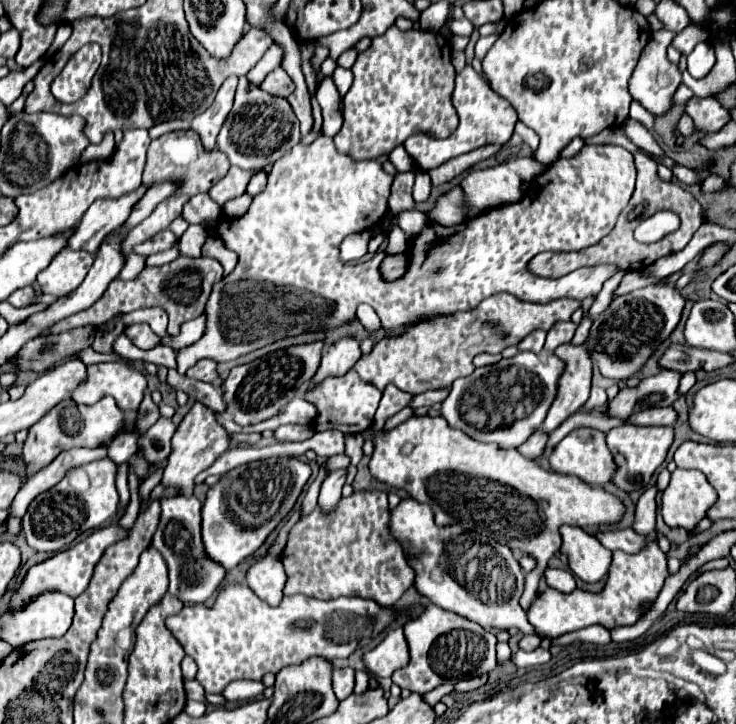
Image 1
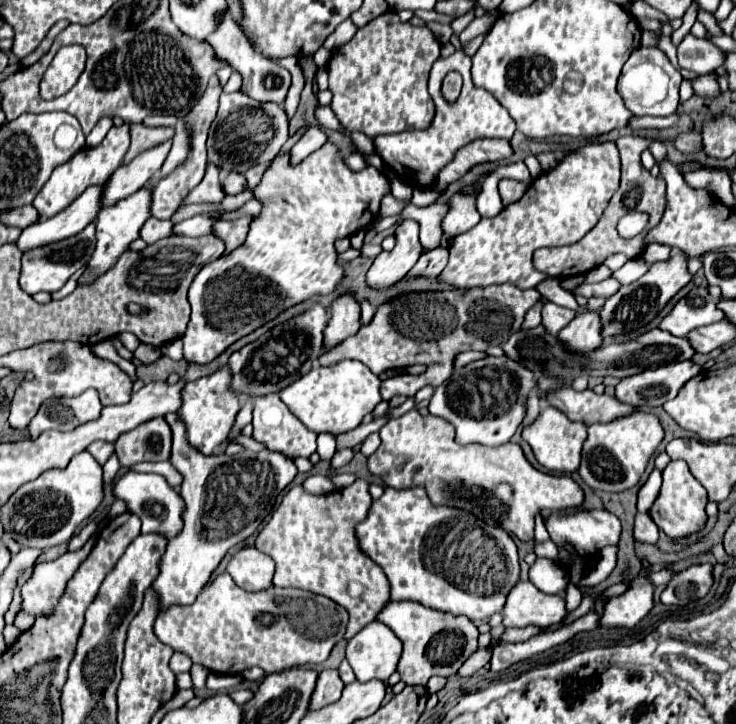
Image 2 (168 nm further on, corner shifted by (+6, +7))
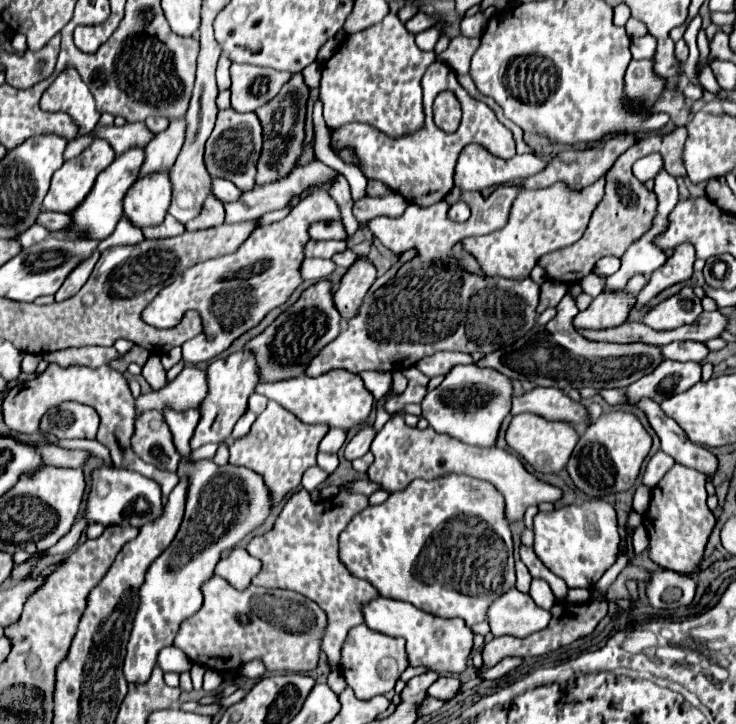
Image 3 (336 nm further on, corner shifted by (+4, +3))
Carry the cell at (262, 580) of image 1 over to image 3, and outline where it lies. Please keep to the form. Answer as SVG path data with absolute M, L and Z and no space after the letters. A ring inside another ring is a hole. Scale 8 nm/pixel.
M242 546L232 548L214 568L214 574L222 576L238 590L250 586L250 580L256 576L256 572L260 572L260 560L250 556Z

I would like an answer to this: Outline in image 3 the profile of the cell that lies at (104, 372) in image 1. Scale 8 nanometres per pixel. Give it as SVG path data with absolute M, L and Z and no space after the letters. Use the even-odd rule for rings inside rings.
M50 364L42 374L38 374L36 378L28 380L28 382L22 382L20 386L16 386L14 390L10 390L6 394L6 398L2 402L4 422L14 432L34 434L40 426L40 420L42 420L44 412L48 412L48 408L54 408L62 402L88 404L98 412L102 422L100 422L100 430L96 434L96 440L110 450L110 458L112 458L114 466L134 470L134 472L142 474L144 478L154 480L160 486L164 498L172 492L172 488L178 484L178 474L160 470L152 464L146 464L144 460L140 460L134 454L134 450L130 446L130 438L134 434L134 418L136 418L134 398L130 394L126 378L120 372L112 370L110 366L100 366L100 368L70 366L70 368L62 368L58 364Z

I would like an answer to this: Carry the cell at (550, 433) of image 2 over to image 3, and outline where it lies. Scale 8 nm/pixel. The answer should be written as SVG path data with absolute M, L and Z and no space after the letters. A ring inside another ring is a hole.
M518 414L512 418L508 430L506 430L506 442L508 446L520 454L536 472L558 472L568 462L568 456L572 454L572 448L576 446L578 434L568 422L552 422L544 420L536 414Z

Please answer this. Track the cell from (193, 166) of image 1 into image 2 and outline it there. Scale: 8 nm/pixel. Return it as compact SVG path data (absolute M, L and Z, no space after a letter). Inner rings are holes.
M132 124L130 132L132 132L132 144L130 144L130 150L126 152L124 164L132 162L144 150L150 150L150 148L174 138L174 128L148 128L144 124Z

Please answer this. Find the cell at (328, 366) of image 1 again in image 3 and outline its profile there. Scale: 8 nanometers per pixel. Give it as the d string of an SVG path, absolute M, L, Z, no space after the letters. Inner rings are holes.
M360 256L342 276L340 288L334 292L334 302L342 318L348 320L356 316L362 298L374 284L374 280L376 280L376 268L368 262L366 256Z

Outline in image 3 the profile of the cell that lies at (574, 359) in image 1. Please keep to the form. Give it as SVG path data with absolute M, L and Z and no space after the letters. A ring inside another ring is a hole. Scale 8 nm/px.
M604 288L600 292L600 296L596 296L592 300L592 304L584 312L578 312L578 316L574 318L574 326L576 328L610 328L610 326L622 324L622 320L628 318L628 312L634 308L634 304L636 304L636 298L634 296L626 296L626 290L608 292Z

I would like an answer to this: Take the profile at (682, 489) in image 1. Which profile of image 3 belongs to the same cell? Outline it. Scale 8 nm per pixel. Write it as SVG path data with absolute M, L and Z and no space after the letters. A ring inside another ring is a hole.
M674 464L664 478L652 488L652 500L644 516L644 526L650 536L650 560L666 570L694 574L700 568L708 536L716 524L714 514L706 506L706 476L694 468Z

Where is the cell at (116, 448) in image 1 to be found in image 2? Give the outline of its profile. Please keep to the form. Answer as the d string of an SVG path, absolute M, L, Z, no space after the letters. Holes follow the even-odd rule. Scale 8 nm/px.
M94 442L94 444L90 444L88 452L92 452L92 456L100 464L104 464L114 454L114 442Z

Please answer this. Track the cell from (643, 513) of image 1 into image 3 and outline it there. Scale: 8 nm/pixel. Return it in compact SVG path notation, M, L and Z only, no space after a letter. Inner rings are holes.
M512 588L488 608L490 632L494 636L524 638L548 626L548 612L538 608L528 594Z

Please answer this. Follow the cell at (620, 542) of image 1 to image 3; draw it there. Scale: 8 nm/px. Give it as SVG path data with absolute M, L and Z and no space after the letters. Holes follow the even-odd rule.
M604 500L568 504L534 516L534 552L542 564L560 576L568 588L592 588L616 562L620 534L614 508Z

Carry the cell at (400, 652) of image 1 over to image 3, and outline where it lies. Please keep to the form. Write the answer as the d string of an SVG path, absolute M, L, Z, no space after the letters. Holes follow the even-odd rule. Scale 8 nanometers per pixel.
M366 624L354 626L348 632L348 638L342 646L340 670L342 670L346 684L354 690L356 698L370 700L378 694L386 694L386 692L394 690L396 680L400 678L400 674L406 668L408 668L408 656L406 656L402 638L392 638L392 636L372 632Z

